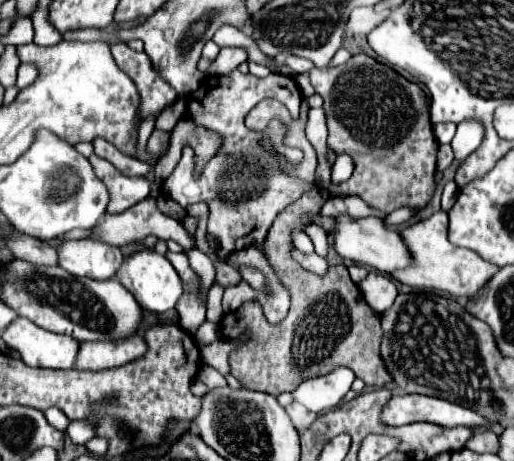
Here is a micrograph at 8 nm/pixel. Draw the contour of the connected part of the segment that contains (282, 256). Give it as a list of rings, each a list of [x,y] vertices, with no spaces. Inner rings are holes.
[[[275,99],[261,101],[247,115],[247,125],[259,127],[259,129],[265,129],[269,125],[269,121],[275,117],[279,121],[285,121],[289,125],[287,143],[293,143],[293,147],[299,147],[305,153],[301,165],[289,165],[283,161],[283,169],[287,175],[309,181],[311,189],[305,191],[301,195],[301,199],[295,201],[295,205],[283,209],[275,217],[273,225],[267,233],[267,239],[261,245],[257,245],[257,249],[263,251],[265,257],[269,259],[269,263],[275,269],[281,283],[289,289],[289,295],[291,295],[289,313],[281,323],[269,325],[267,319],[263,317],[261,305],[257,301],[249,301],[249,303],[243,303],[237,311],[223,315],[223,319],[219,321],[219,335],[221,335],[221,339],[227,341],[227,337],[241,337],[243,333],[249,331],[251,339],[229,353],[231,375],[245,389],[257,389],[257,391],[265,391],[271,395],[279,395],[285,391],[293,393],[299,387],[299,383],[305,381],[307,377],[325,375],[333,367],[339,367],[339,365],[351,367],[357,373],[357,377],[363,377],[365,381],[371,381],[371,377],[373,377],[373,387],[385,387],[393,379],[391,379],[389,371],[385,369],[385,363],[383,363],[381,351],[379,351],[381,337],[383,337],[379,313],[375,313],[367,305],[367,301],[363,299],[363,293],[351,281],[347,267],[331,265],[325,275],[317,275],[317,273],[303,269],[299,263],[293,263],[293,257],[289,255],[289,249],[293,245],[291,229],[293,227],[303,229],[303,225],[307,225],[303,215],[319,213],[323,203],[329,199],[327,189],[319,189],[315,183],[317,157],[315,157],[311,143],[305,137],[305,121],[307,121],[308,115],[306,104],[306,100],[303,99],[297,121],[293,121],[289,117],[289,111],[285,109],[285,105]],[[371,347],[373,347],[373,363],[371,363]]]

